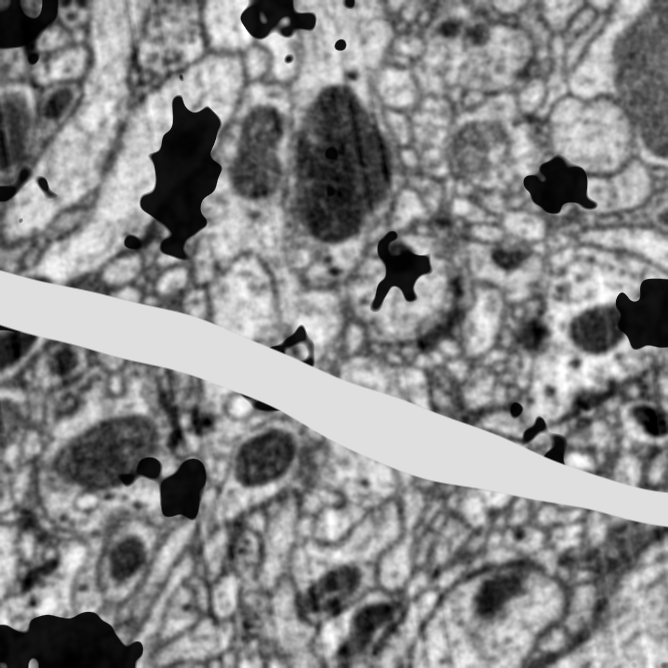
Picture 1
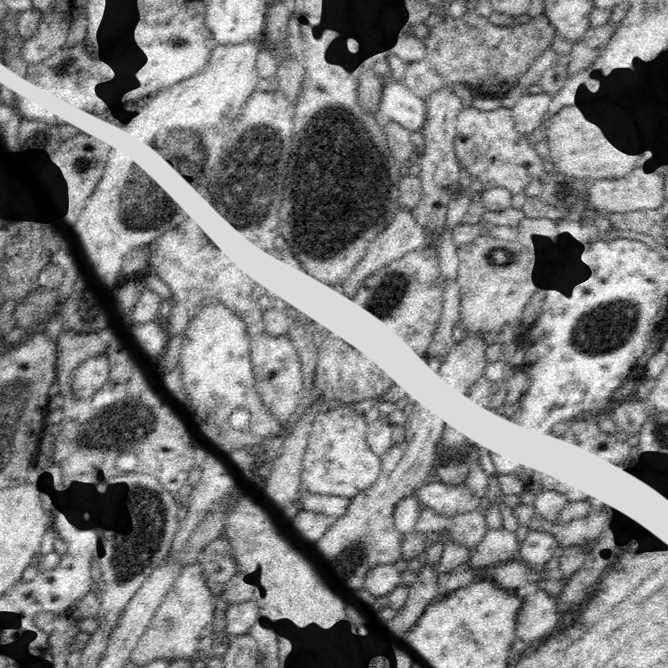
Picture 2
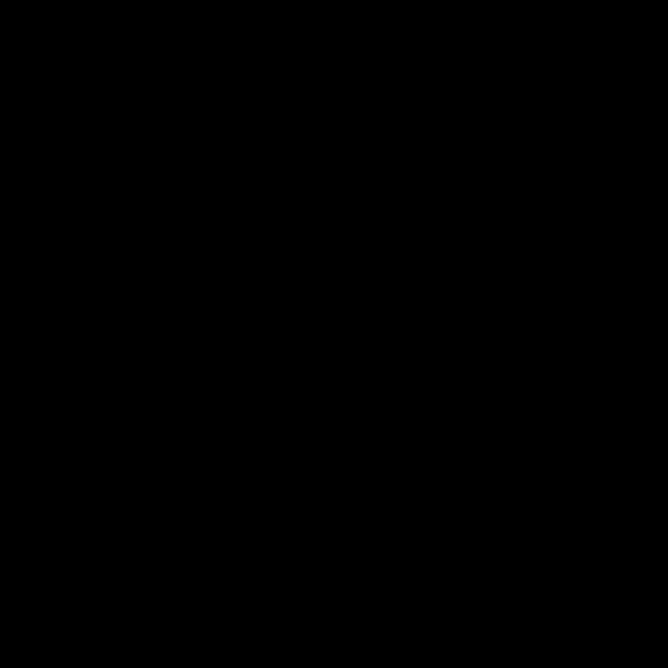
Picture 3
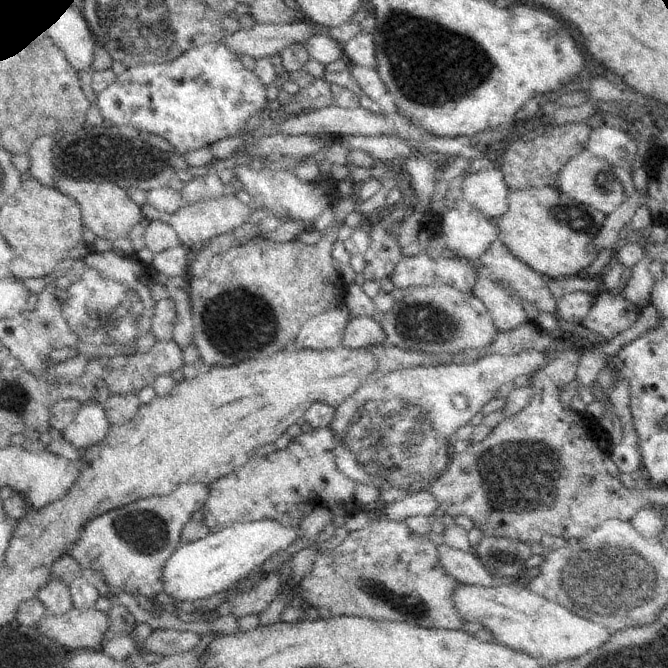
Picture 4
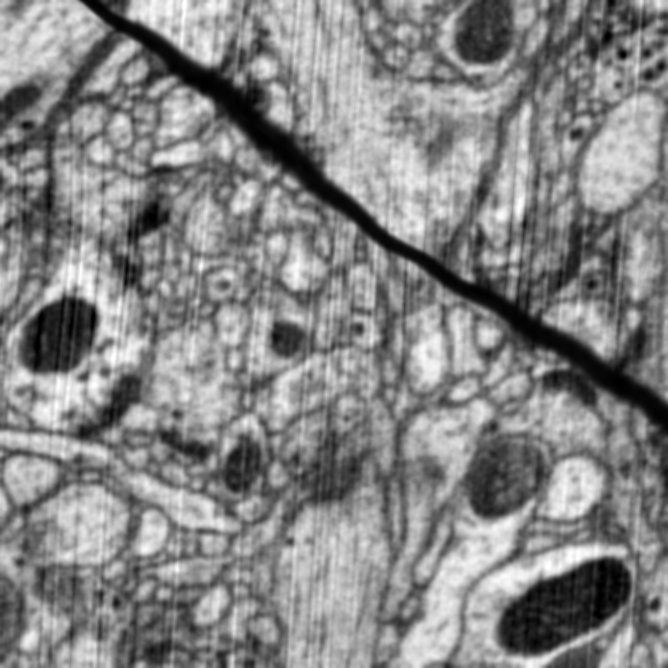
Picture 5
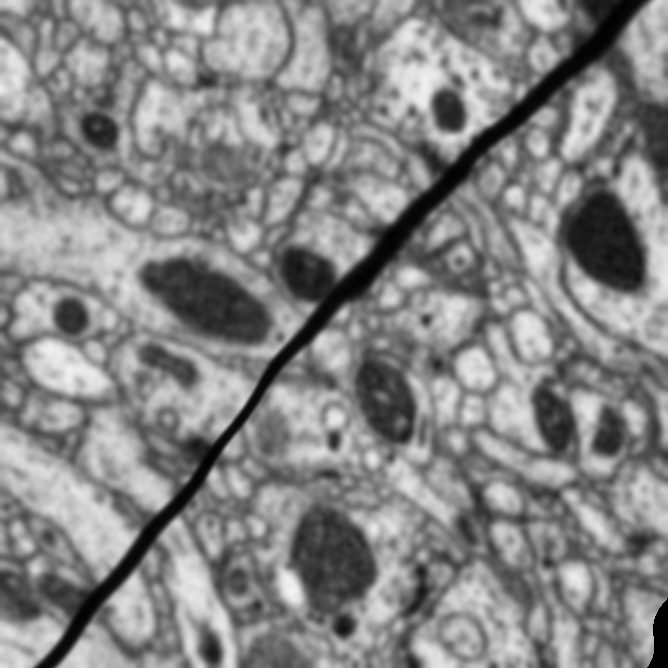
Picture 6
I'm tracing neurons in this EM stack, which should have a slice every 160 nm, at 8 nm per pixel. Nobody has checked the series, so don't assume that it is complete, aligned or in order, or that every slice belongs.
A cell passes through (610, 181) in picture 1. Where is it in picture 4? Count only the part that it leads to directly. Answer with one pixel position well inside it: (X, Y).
(107, 209)

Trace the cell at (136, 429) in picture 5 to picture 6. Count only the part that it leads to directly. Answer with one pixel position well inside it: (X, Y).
(315, 144)

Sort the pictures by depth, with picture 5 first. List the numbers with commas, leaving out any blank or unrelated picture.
5, 2, 1, 6, 4

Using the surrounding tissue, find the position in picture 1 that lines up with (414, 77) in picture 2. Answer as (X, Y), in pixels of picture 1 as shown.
(419, 70)

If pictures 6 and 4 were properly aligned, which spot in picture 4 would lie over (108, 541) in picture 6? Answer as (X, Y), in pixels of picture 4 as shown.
(338, 643)

